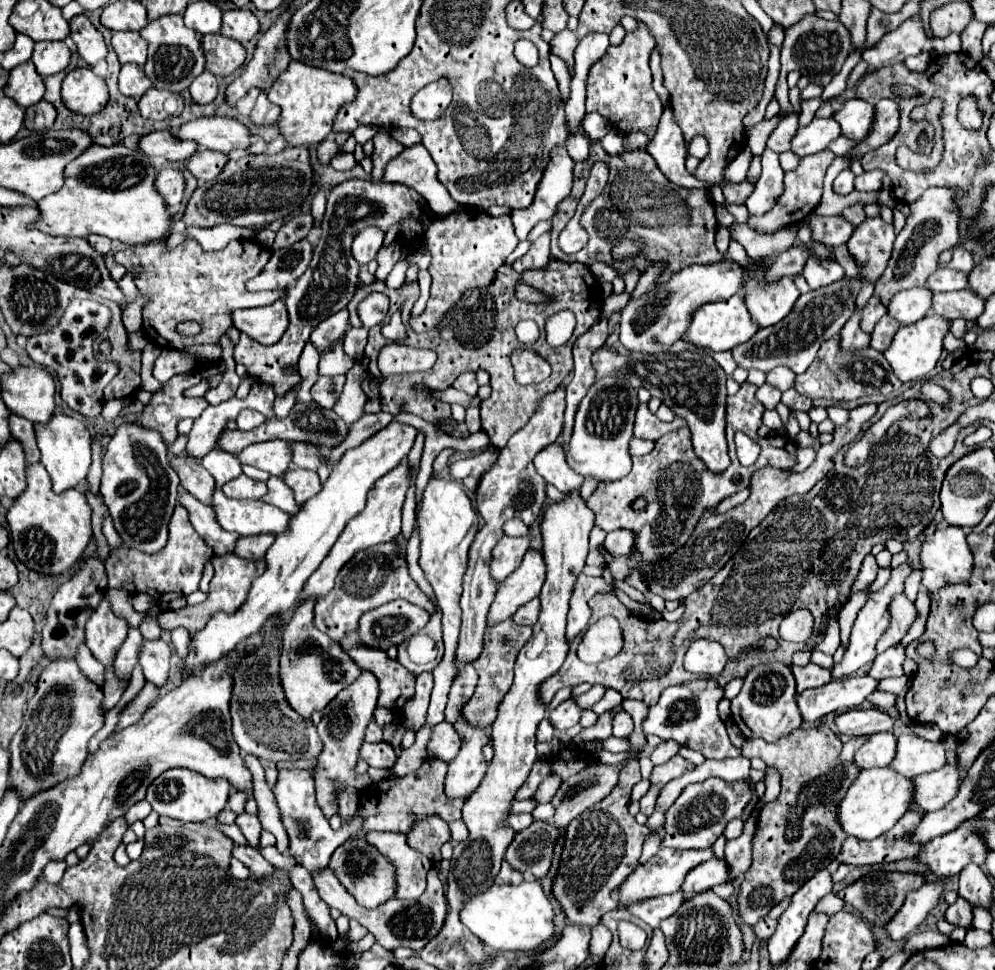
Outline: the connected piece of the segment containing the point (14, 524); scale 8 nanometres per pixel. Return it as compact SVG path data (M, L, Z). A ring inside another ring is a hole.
M42 463L28 465L28 489L14 501L8 511L8 527L16 557L32 571L40 575L60 575L72 569L92 539L92 509L82 491L70 489L68 493L56 495L52 481Z

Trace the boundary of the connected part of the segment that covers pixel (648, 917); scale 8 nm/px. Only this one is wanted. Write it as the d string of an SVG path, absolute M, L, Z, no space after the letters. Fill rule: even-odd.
M672 893L672 895L660 895L660 897L650 897L650 899L642 899L636 901L636 905L628 905L626 909L640 917L644 923L648 923L652 929L656 929L660 925L662 919L670 917L672 913L676 913L676 909L684 903L682 893Z

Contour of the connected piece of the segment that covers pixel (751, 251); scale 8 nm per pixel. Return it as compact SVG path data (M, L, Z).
M734 223L734 239L746 249L748 257L758 259L762 255L774 257L776 253L782 253L784 249L792 247L796 243L796 231L798 223L794 223L788 229L780 229L778 233L756 233L754 229L748 229L748 225Z

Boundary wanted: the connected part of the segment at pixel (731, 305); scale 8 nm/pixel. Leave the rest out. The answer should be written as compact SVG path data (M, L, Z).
M740 293L732 295L728 301L718 301L718 303L710 303L710 305L702 305L690 323L688 335L684 335L686 341L696 343L698 347L710 347L714 351L730 351L732 347L746 343L748 339L752 339L756 335L760 327L752 321L750 311L746 309L744 297Z

